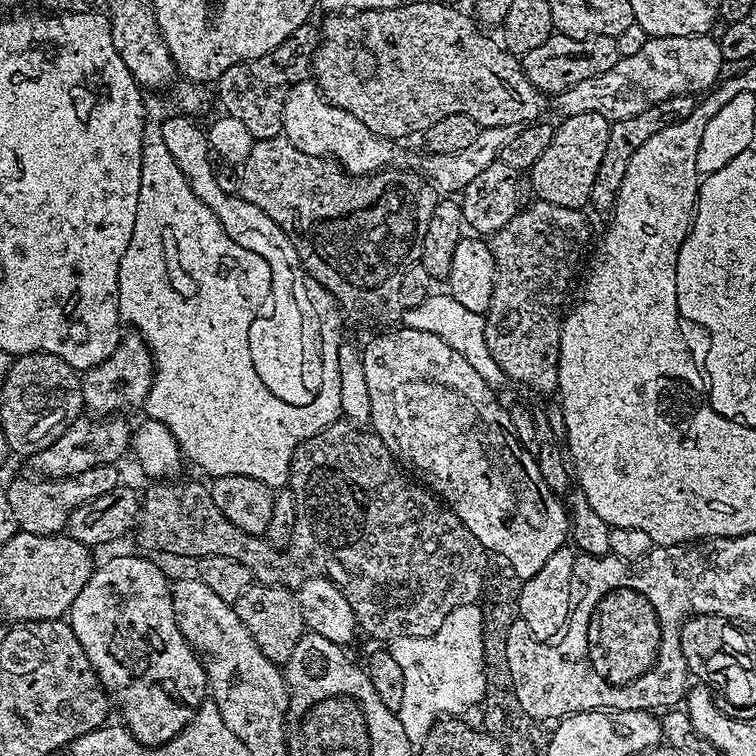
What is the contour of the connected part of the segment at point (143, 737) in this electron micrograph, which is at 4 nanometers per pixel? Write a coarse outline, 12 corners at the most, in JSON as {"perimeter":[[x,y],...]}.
{"perimeter":[[152,560],[97,563],[66,619],[140,744],[208,673]]}

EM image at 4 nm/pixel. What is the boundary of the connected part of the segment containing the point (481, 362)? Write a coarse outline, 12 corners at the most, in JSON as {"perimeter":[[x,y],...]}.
{"perimeter":[[450,294],[403,309],[409,328],[438,334],[486,386],[509,387],[484,316]]}

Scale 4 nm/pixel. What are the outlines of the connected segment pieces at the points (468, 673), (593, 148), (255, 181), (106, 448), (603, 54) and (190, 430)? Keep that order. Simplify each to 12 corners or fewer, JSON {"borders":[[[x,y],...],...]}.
{"borders":[[[480,612],[398,638],[413,746],[487,693]],[[574,114],[555,125],[530,169],[535,199],[583,209],[610,122]],[[281,134],[238,195],[341,309],[397,319],[438,199]],[[81,415],[30,457],[61,480],[129,455],[123,415]],[[554,34],[526,53],[526,78],[559,94],[620,55],[614,36]],[[145,135],[120,319],[142,405],[209,477],[280,490],[332,388],[290,408],[245,332],[271,266]]]}

